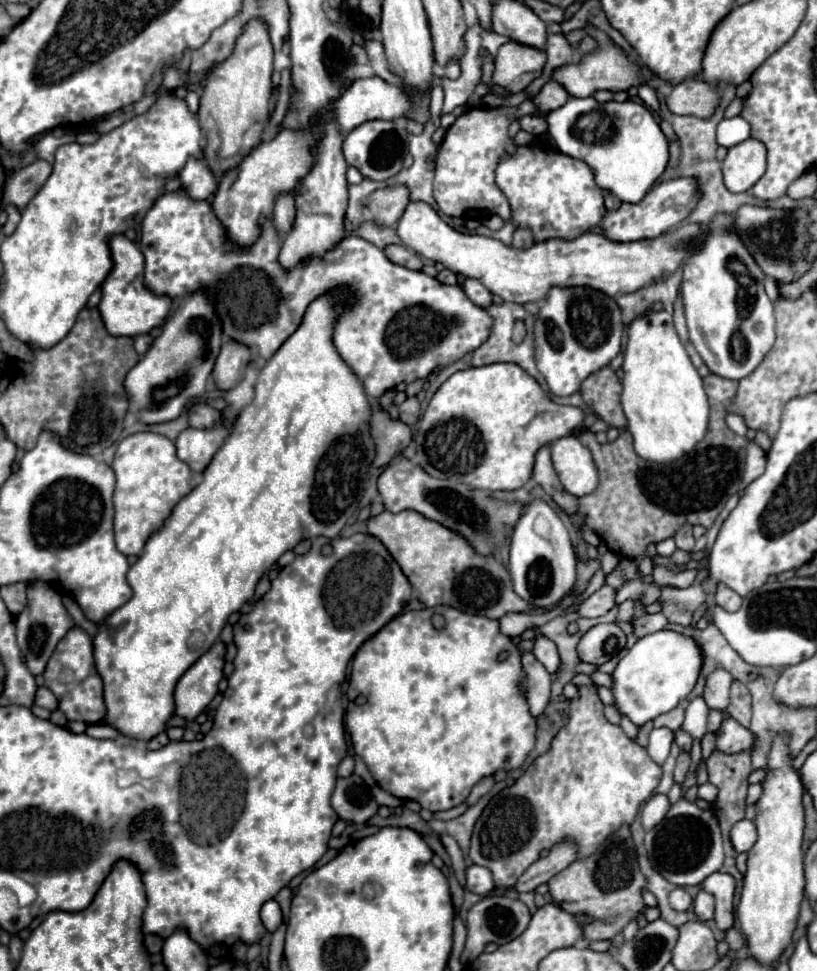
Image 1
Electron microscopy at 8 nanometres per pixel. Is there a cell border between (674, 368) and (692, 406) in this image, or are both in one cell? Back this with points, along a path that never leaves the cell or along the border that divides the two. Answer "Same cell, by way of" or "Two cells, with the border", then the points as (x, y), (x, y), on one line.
Same cell, by way of (686, 401)

